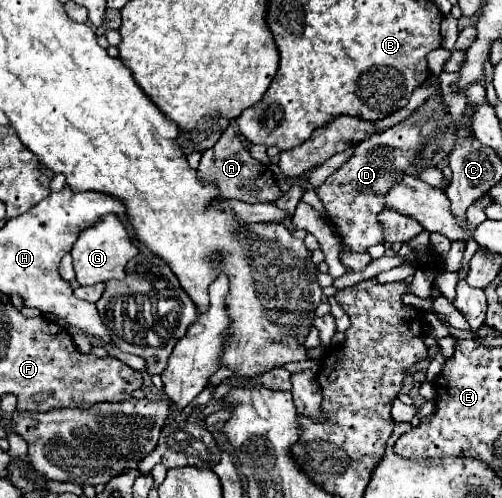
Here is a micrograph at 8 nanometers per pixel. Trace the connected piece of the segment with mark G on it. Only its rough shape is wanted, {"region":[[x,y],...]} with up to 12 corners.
{"region":[[119,216],[83,230],[73,244],[81,286],[123,280],[139,254]]}

